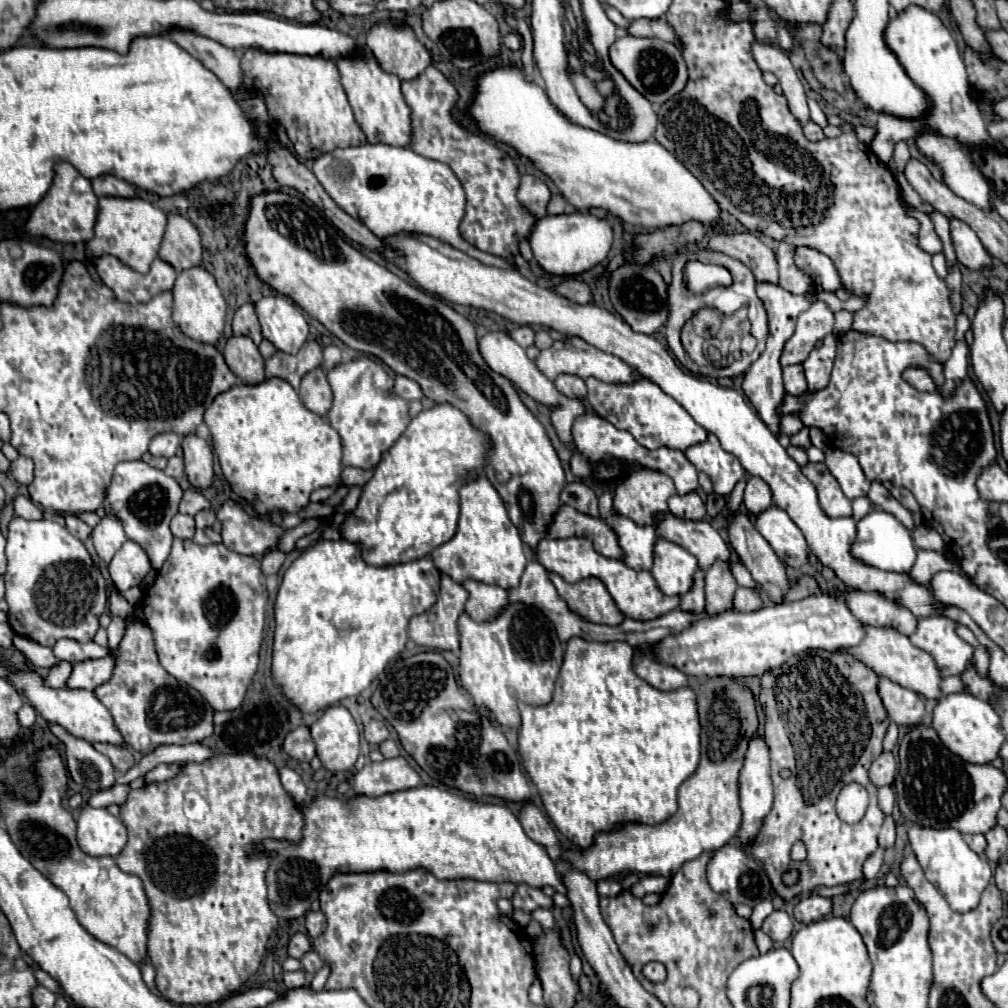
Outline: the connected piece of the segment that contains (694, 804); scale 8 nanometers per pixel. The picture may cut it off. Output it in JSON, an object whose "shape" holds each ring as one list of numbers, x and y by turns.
{"shape":[[708,678,700,686,698,714,700,714,700,724,702,724,700,766,678,790,678,812,662,824,648,826,648,824,628,822,610,832,598,832,594,836,594,842,590,848,576,848,576,850,564,848,562,860,566,860,572,868,578,868,580,872,586,872,590,876,590,880,594,880,594,882,620,878,626,872,640,872,640,874,648,874,648,876,670,878,670,876,674,876,674,872,678,872,678,868,684,862,698,858,706,850,714,852,734,838,734,834,742,822,742,816,738,816,738,774,744,764,746,746,748,746,750,738,754,736,754,732,758,730,754,698,744,686,738,686,734,682,734,678]]}

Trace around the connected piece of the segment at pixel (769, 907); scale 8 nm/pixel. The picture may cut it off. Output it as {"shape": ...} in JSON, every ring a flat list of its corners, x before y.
{"shape":[[769,899,760,900,756,906,754,906,752,915,750,917,750,922,753,929,759,929,762,926,762,922,774,911,772,902]]}

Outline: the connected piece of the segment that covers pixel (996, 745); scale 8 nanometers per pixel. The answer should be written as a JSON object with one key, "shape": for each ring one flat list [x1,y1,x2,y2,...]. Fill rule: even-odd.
{"shape":[[966,692,948,694,938,700,932,712,932,728,938,732,942,744,950,752,972,764,990,764,998,758,998,752,1004,744,1004,732,996,710,990,706,990,702,974,698]]}

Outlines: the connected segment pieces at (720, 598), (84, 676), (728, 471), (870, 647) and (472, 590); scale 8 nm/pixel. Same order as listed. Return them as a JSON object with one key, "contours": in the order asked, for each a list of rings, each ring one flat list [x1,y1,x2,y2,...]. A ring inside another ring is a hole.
{"contours":[[[716,560,706,570,706,612,712,616,730,610,736,588,738,584,732,576,730,564]],[[108,650,108,656,104,656,104,658,84,660,84,662,74,664,74,670,70,674,68,686,70,688,88,688,88,690,94,690,100,684,108,682,110,676,112,676,112,670,114,670,114,660,116,660,114,652,116,650]],[[708,434,706,442,690,446,684,454,696,466,698,472,710,476,714,492,720,496,728,496,736,486,736,482,746,474,738,458,726,452,714,434]],[[866,626,866,636,862,640,862,644,854,646,854,648,844,648,844,652,848,652,850,656,854,656,856,660,864,662,868,668,872,668,878,676,886,676,892,682,910,688,918,694,922,694,924,698,934,698,938,700,942,696,940,692,940,670,934,662,934,658,930,654,926,654,924,650,916,648,910,644,910,640,900,634,894,628,874,628,874,626]],[[464,580,462,586,468,590,468,600,464,610,476,622,492,620,502,612,502,608,510,604,506,590,500,586,490,586,476,580]]]}

